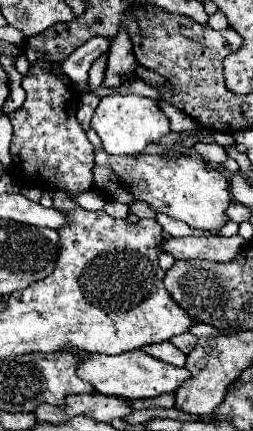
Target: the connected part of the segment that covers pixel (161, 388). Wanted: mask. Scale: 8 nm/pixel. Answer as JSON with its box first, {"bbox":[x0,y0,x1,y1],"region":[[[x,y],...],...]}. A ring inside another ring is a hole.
{"bbox":[66,347,190,399],"region":[[[66,347],[68,353],[76,355],[80,359],[78,363],[78,377],[88,381],[94,391],[104,395],[120,395],[128,399],[146,399],[146,397],[158,397],[168,391],[176,391],[178,385],[190,377],[190,371],[184,367],[174,367],[170,363],[158,361],[150,357],[144,351],[126,351],[122,355],[104,355],[104,353],[88,353],[80,351],[76,347]]]}

